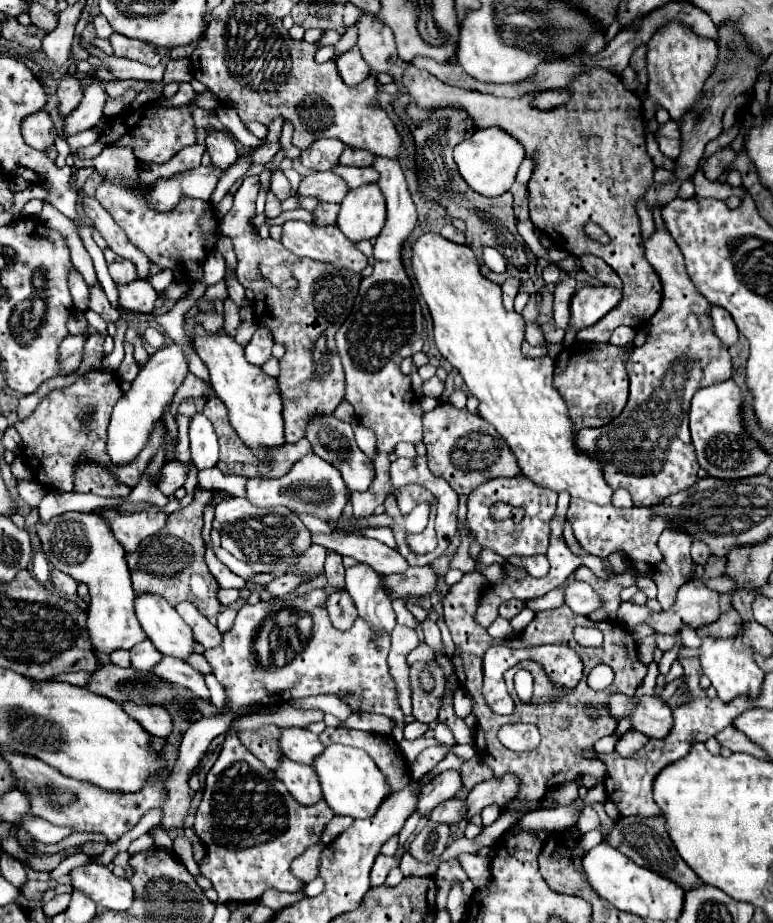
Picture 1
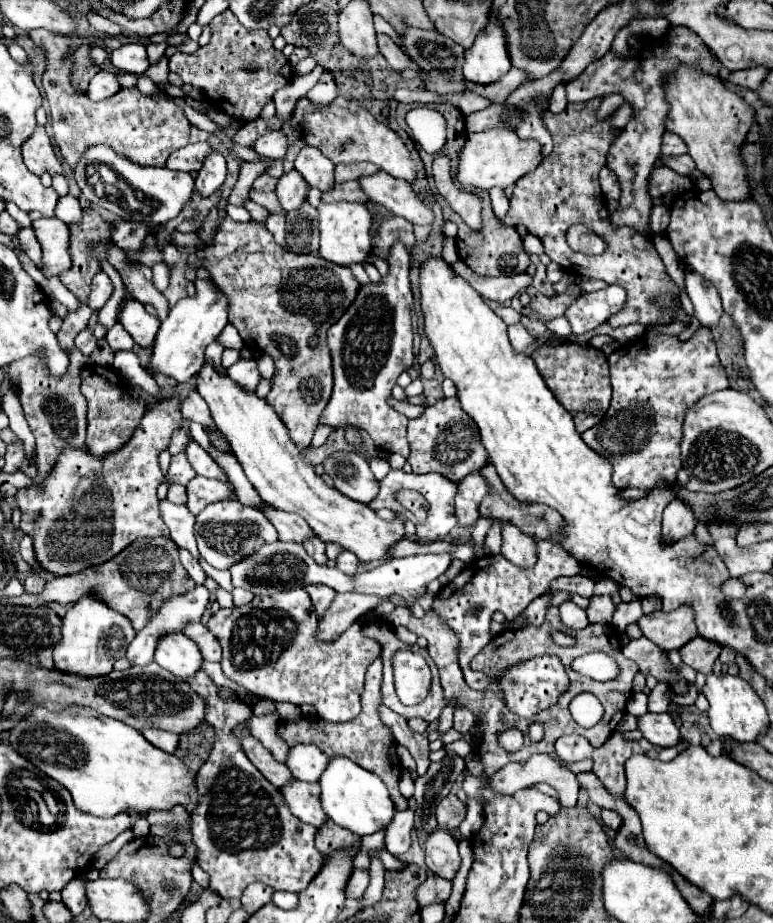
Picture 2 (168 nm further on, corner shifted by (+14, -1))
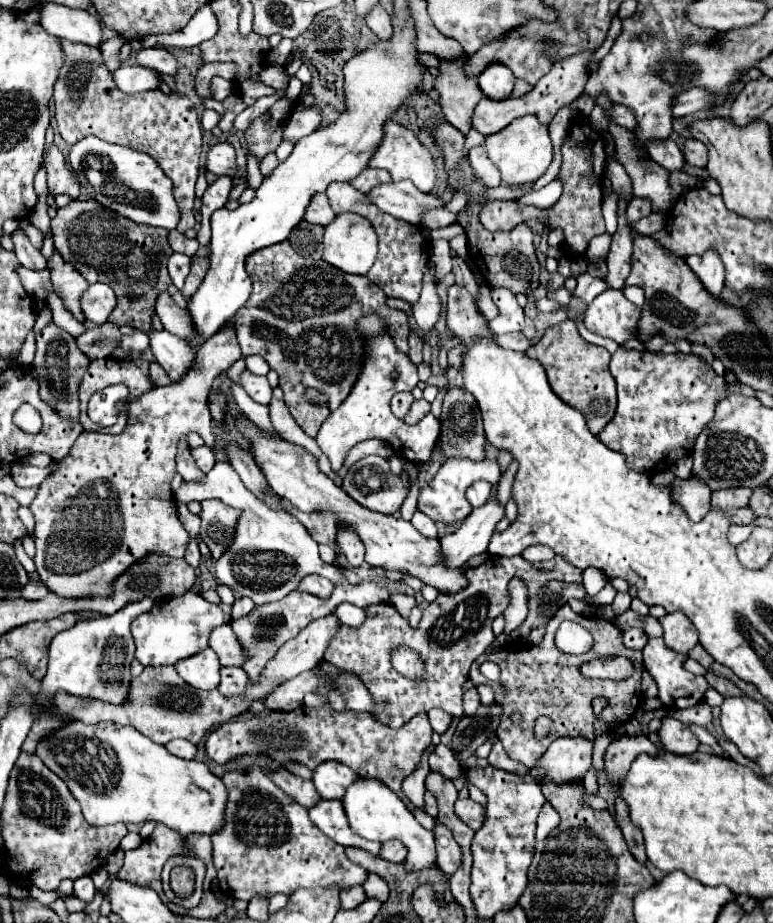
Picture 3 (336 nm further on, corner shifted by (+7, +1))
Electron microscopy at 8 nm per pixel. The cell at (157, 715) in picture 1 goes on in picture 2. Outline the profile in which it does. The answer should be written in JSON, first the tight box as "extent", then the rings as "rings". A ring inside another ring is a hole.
{"extent":[142,727,178,753],"rings":[[[148,727],[148,729],[142,729],[142,735],[154,747],[158,747],[158,749],[162,749],[166,753],[172,753],[176,749],[176,745],[178,745],[178,735],[176,733],[170,733],[170,731],[164,731],[164,729]]]}

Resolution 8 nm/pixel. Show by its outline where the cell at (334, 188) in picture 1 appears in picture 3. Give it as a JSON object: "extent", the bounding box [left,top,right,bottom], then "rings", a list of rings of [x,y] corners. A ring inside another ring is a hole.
{"extent":[367,181,445,225],"rings":[[[399,181],[389,185],[379,185],[371,189],[367,197],[385,213],[399,217],[411,225],[421,225],[425,211],[435,207],[445,207],[445,203],[429,193],[421,193],[411,181]]]}

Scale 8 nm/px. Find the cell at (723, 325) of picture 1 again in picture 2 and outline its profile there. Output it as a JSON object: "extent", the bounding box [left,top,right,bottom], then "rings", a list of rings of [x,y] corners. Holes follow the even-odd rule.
{"extent":[686,271,724,329],"rings":[[[686,271],[686,291],[700,325],[708,329],[718,325],[724,313],[718,299],[718,291],[714,291],[714,287],[710,287],[710,283],[706,283],[700,275],[694,275],[694,271]]]}

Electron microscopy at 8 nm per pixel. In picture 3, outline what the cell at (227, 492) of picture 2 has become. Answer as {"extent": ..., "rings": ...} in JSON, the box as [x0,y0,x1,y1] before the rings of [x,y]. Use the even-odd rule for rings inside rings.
{"extent":[177,435,203,481],"rings":[[[183,435],[177,443],[179,451],[177,451],[177,473],[185,479],[185,481],[197,481],[203,477],[203,473],[195,467],[195,459],[191,455],[191,449],[189,449],[189,443],[187,443],[187,437]]]}

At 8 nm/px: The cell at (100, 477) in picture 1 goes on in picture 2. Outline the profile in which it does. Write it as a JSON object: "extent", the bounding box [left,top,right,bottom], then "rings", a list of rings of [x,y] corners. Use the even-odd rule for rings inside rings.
{"extent":[4,349,88,483],"rings":[[[78,349],[70,351],[70,375],[66,379],[50,379],[46,375],[46,367],[38,363],[38,359],[20,359],[10,365],[10,371],[4,375],[20,383],[20,403],[24,407],[26,421],[36,437],[36,467],[38,477],[36,483],[46,479],[54,469],[58,455],[66,449],[82,449],[86,447],[86,399],[78,391],[78,375],[82,367],[88,365],[88,357],[82,355]]]}

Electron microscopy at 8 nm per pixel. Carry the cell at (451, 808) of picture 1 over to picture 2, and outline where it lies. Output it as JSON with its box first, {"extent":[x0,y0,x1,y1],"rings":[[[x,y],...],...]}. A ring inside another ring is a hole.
{"extent":[436,793,466,831],"rings":[[[454,793],[444,797],[436,805],[436,819],[438,819],[438,827],[442,829],[448,829],[448,831],[458,829],[464,815],[466,815],[466,805]]]}

